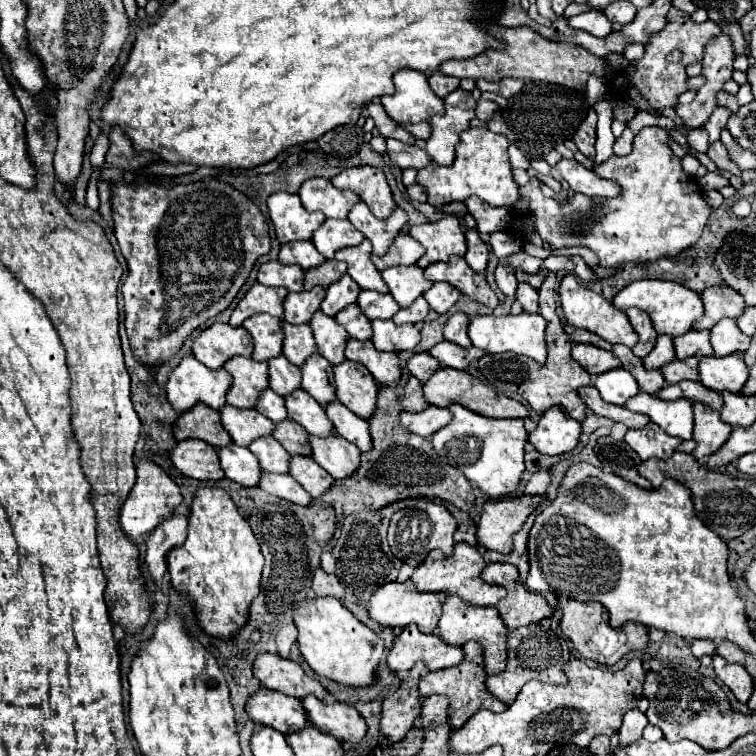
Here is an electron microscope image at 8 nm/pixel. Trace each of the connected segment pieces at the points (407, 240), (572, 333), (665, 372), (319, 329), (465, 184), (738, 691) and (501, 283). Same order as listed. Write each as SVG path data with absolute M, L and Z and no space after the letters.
M400 232L394 238L388 254L384 254L384 256L372 254L372 262L378 270L384 270L384 268L398 266L398 264L404 264L404 266L416 264L418 258L422 258L422 256L424 256L424 248L414 238L410 238L406 232Z
M564 326L564 332L570 336L572 342L588 342L588 344L594 344L594 346L600 346L604 350L610 350L612 344L608 344L606 340L602 340L600 336L588 332L588 330L582 330L582 328L572 328L572 326Z
M698 358L674 360L668 366L662 366L660 372L668 384L678 384L682 380L698 380Z
M318 310L312 316L312 320L310 320L310 328L314 332L314 338L316 338L316 344L318 344L318 352L330 364L340 364L340 362L346 360L344 348L346 348L348 334L334 318L328 318L322 310Z
M488 128L464 130L464 134L460 136L460 144L456 146L456 160L452 166L446 168L446 166L430 164L422 168L416 176L416 182L424 186L428 192L428 204L444 206L476 194L480 200L488 202L490 206L512 208L520 196L518 196L518 184L512 178L512 168L506 154L508 146L510 146L508 138L504 138L502 134L490 132Z
M712 656L716 676L734 692L734 696L746 704L752 694L752 676L740 664L730 664L722 656Z
M500 262L498 268L496 268L496 284L498 284L498 288L500 288L508 298L514 298L514 296L516 296L516 286L518 286L518 282L516 282L516 278L514 278L514 270L512 270L510 266L506 266L504 262Z

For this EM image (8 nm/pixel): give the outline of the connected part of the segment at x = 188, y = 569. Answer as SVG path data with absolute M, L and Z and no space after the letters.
M198 486L190 514L188 536L182 546L168 554L168 572L172 586L190 594L194 602L198 624L204 632L230 638L246 624L250 602L260 592L260 574L264 556L250 530L250 524L238 514L236 504L224 488Z

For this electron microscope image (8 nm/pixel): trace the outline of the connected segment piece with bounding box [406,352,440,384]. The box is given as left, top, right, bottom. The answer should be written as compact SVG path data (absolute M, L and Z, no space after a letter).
M422 352L422 354L414 354L414 356L408 360L406 368L410 370L412 376L416 376L416 378L424 384L424 382L440 368L440 364L438 364L428 352Z

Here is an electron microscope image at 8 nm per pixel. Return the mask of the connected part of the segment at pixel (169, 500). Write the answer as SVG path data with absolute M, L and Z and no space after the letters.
M140 460L136 464L136 484L132 488L132 492L128 494L126 502L122 504L120 508L120 526L124 530L124 534L132 540L132 542L142 542L142 538L146 534L150 534L160 522L168 520L174 510L182 504L182 494L176 486L174 480L170 480L170 476L156 464L152 462L146 462L146 460Z

